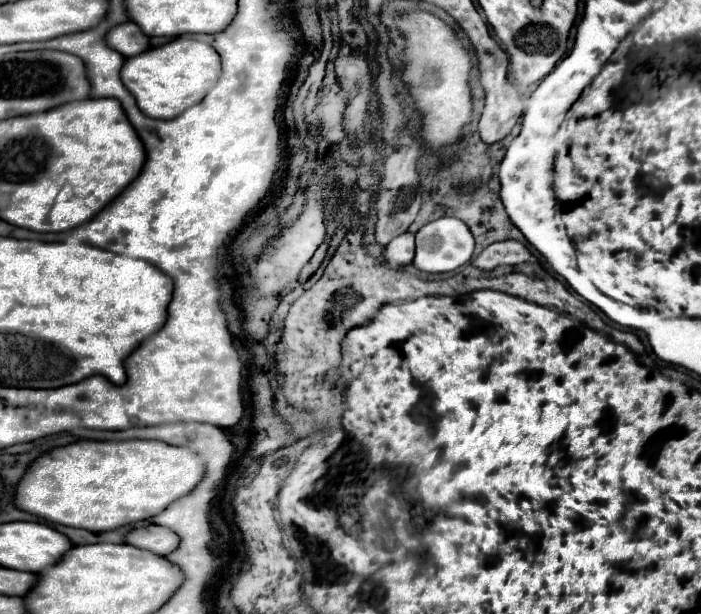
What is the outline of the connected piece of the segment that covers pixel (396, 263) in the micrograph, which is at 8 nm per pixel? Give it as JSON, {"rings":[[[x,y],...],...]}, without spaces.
{"rings":[[[406,231],[386,245],[384,259],[390,267],[404,267],[414,259],[414,233]]]}

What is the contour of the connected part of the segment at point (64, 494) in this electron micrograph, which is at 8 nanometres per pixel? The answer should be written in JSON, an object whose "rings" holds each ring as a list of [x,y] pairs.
{"rings":[[[78,441],[66,447],[52,449],[38,457],[22,481],[16,487],[16,507],[38,515],[50,523],[60,523],[68,527],[86,529],[92,533],[112,531],[152,515],[158,515],[168,507],[168,503],[180,499],[180,495],[188,495],[196,483],[204,479],[204,463],[200,463],[200,455],[186,447],[174,447],[164,441]]]}

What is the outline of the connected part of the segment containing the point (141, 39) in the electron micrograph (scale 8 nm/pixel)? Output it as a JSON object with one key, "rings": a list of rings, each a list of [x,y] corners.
{"rings":[[[122,23],[122,25],[114,27],[108,33],[106,41],[112,49],[118,49],[118,53],[122,53],[124,57],[140,55],[140,53],[148,51],[148,47],[150,47],[148,35],[136,23]]]}

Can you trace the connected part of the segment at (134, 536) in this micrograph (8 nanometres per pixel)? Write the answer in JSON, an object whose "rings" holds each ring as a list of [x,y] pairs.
{"rings":[[[150,525],[150,527],[138,527],[132,533],[128,533],[126,543],[160,555],[170,555],[172,551],[176,551],[180,537],[172,533],[172,529],[166,529],[162,525]]]}

